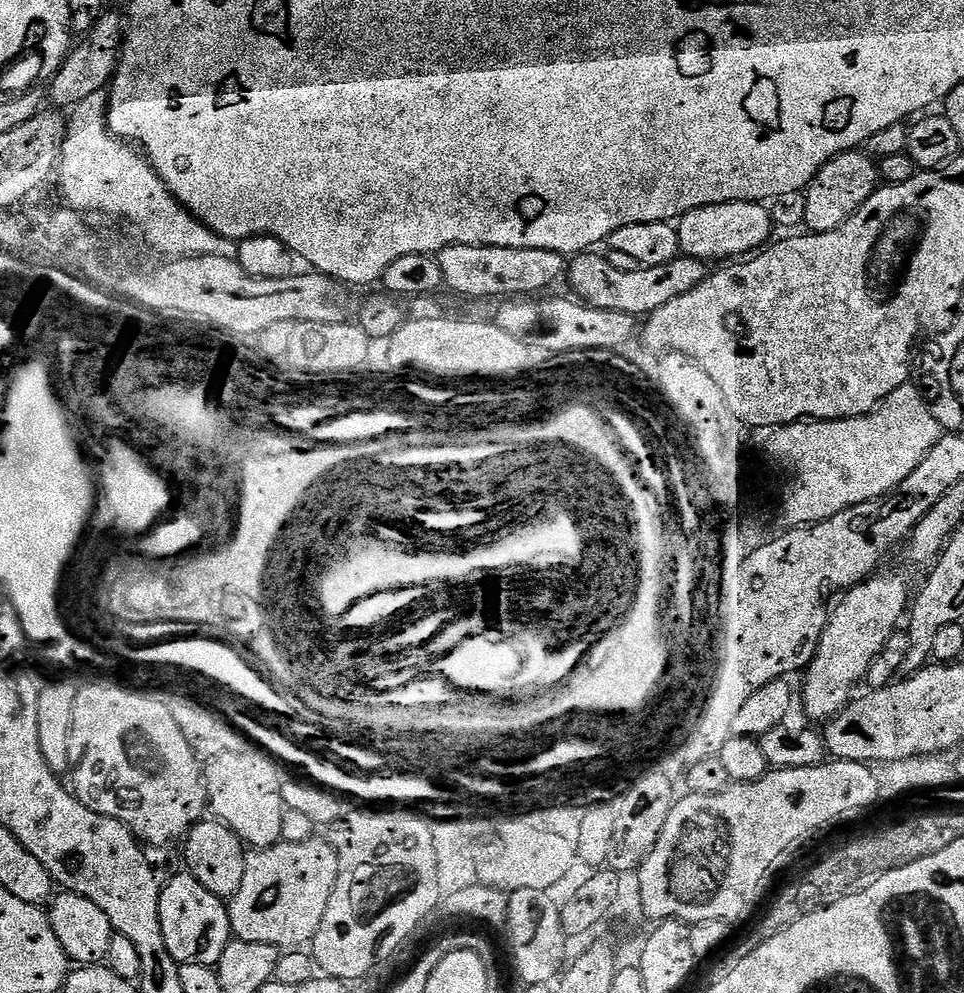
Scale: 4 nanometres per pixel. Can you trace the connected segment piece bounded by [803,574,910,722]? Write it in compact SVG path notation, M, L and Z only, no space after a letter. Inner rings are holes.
M894 574L880 575L873 575L864 583L847 589L831 609L814 658L803 673L804 712L812 720L827 722L848 707L848 691L867 677L870 662L874 662L878 650L882 650L901 627L909 611L910 592L908 596L905 580Z

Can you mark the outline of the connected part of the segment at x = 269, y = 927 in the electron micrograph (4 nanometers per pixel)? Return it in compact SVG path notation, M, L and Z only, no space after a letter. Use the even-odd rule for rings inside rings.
M327 839L275 844L247 853L242 886L227 901L235 939L266 942L281 950L307 945L325 927L322 914L330 906L330 894L338 882L340 859Z

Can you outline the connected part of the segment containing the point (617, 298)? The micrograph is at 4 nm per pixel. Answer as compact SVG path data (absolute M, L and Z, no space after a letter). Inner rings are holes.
M589 250L577 255L569 263L566 280L567 283L572 283L573 290L577 292L575 295L581 301L586 302L590 308L600 308L602 311L620 311L637 318L647 318L654 310L666 306L666 302L674 302L674 298L682 298L682 294L694 290L694 286L701 284L706 275L705 265L686 255L662 266L642 266L638 270L623 272L608 261L607 255L599 256L598 253L599 251Z

